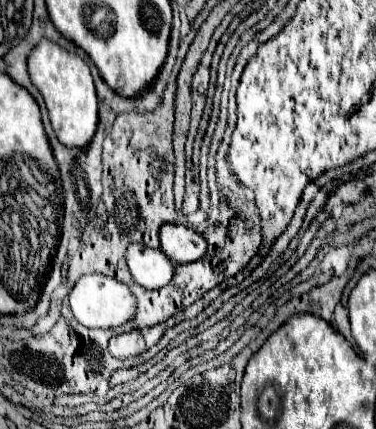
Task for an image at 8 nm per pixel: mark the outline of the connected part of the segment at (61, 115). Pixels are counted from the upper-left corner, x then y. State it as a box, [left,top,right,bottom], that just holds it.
[28,39,98,147]

